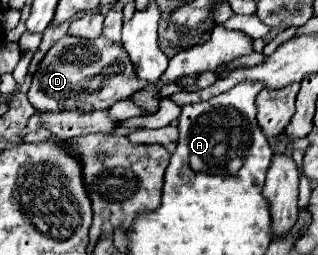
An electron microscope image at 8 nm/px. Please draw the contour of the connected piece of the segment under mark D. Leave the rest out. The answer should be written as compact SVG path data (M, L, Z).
M67 34L49 48L45 58L37 66L37 72L31 78L27 98L39 112L93 112L107 110L109 106L113 106L119 100L125 100L127 96L131 96L131 92L137 92L143 86L145 82L135 80L133 64L121 44L113 44L103 36L87 40Z

